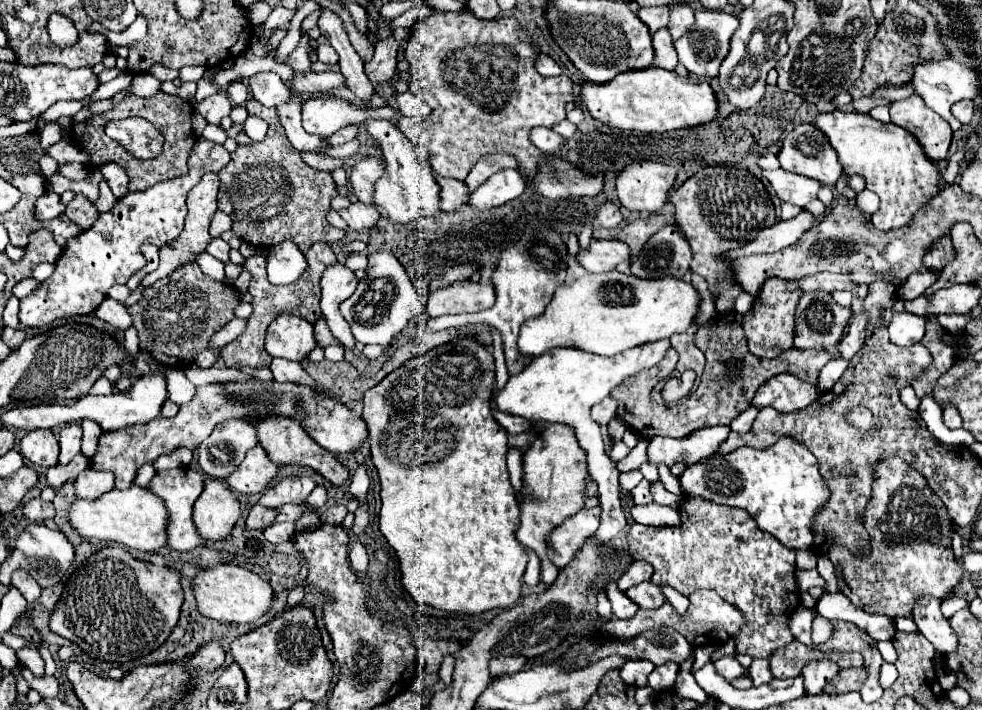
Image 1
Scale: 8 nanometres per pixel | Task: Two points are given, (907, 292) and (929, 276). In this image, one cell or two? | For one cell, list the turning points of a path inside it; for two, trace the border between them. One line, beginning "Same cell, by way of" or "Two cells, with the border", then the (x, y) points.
Same cell, by way of (915, 281)

